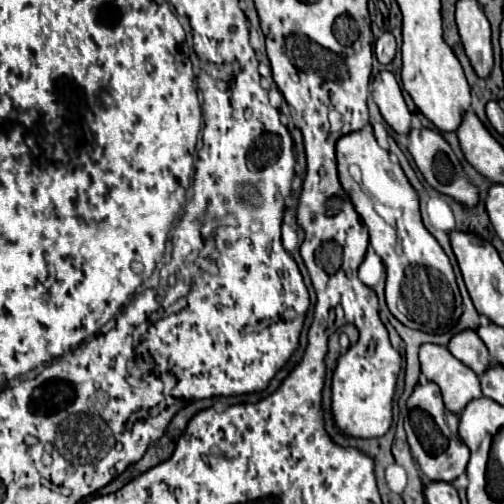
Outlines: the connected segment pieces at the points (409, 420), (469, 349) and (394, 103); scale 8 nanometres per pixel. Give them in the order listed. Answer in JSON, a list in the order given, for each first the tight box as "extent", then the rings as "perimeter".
[{"extent":[404,381,470,483],"perimeter":[[[432,381],[418,383],[412,391],[412,395],[408,397],[406,407],[408,407],[408,417],[406,417],[404,429],[408,435],[408,445],[410,445],[412,455],[418,461],[424,477],[430,481],[448,481],[450,483],[452,479],[462,475],[466,471],[470,451],[458,435],[460,421],[452,411],[448,411],[444,407],[444,401],[442,401],[442,395],[440,395],[440,389],[436,387],[436,383],[432,383]]]},{"extent":[448,329,490,375],"perimeter":[[[472,329],[456,333],[448,343],[448,351],[464,365],[474,369],[476,375],[482,375],[490,365],[490,355],[488,349],[484,347],[484,341]]]},{"extent":[370,71,410,133],"perimeter":[[[380,71],[372,77],[370,89],[372,89],[372,97],[374,97],[384,121],[396,133],[408,133],[410,131],[410,111],[404,103],[396,77],[390,71]]]}]

